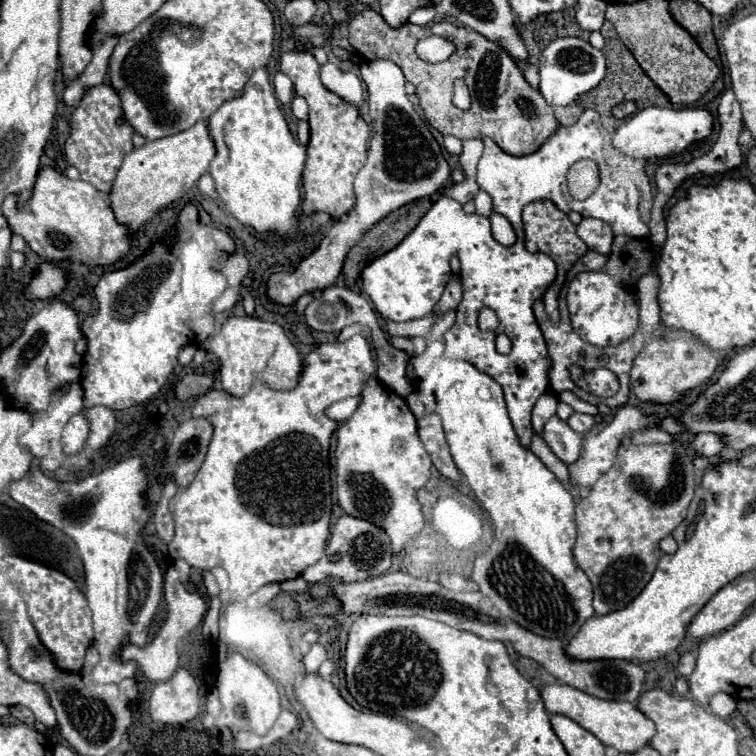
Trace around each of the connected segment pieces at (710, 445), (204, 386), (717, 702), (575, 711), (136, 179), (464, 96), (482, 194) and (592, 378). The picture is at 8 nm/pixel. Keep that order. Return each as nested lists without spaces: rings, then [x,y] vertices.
[[[700,433],[696,435],[696,439],[692,441],[692,449],[698,457],[712,457],[718,455],[720,449],[724,447],[724,443],[720,441],[720,437],[716,437],[714,433]]]
[[[196,373],[184,375],[176,383],[176,395],[180,401],[188,401],[190,397],[198,397],[198,395],[208,393],[212,389],[212,383],[214,383],[212,375],[196,375]]]
[[[716,693],[716,697],[712,697],[712,701],[710,701],[710,711],[714,715],[726,719],[736,711],[736,701],[732,697],[728,697],[726,693]]]
[[[552,683],[542,687],[540,691],[546,711],[548,713],[560,713],[588,729],[592,735],[596,735],[606,747],[614,747],[620,753],[636,753],[650,745],[650,739],[656,735],[656,725],[634,705],[628,701],[604,701],[598,697],[592,697],[580,689],[574,689],[570,685]]]
[[[198,121],[186,131],[148,141],[140,149],[134,149],[124,157],[124,163],[110,191],[110,201],[116,219],[136,231],[142,223],[146,223],[156,213],[164,211],[170,203],[180,201],[194,187],[194,183],[204,173],[208,173],[208,165],[214,155],[216,149],[208,133],[206,121]]]
[[[460,79],[454,81],[454,105],[460,109],[470,109],[470,93],[468,93],[468,87],[464,85],[464,81],[460,81]]]
[[[478,191],[478,195],[474,197],[474,203],[476,203],[476,213],[478,215],[484,215],[484,217],[492,217],[494,215],[492,197],[486,191]]]
[[[572,367],[570,375],[578,387],[588,389],[598,397],[610,397],[618,391],[618,377],[608,369],[594,369],[590,373],[584,373],[580,367]]]

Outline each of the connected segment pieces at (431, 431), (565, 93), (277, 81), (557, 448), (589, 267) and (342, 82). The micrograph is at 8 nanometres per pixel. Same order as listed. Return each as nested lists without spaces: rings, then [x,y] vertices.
[[[436,413],[426,415],[422,419],[418,419],[418,435],[428,451],[428,455],[432,457],[434,467],[448,479],[458,481],[460,473],[452,461],[452,455],[448,453],[448,443],[444,437],[444,429],[442,429],[442,421]]]
[[[578,37],[554,39],[542,53],[540,59],[540,93],[550,107],[564,107],[578,101],[582,93],[592,91],[606,75],[606,61],[602,51]]]
[[[278,71],[274,75],[274,91],[276,91],[276,97],[286,105],[286,103],[292,103],[292,97],[294,97],[294,85],[290,81],[288,75],[284,75],[282,71]]]
[[[556,415],[544,425],[542,437],[548,443],[548,447],[554,451],[554,455],[566,465],[576,461],[576,457],[580,455],[580,441],[582,441],[580,433],[570,429],[570,425]]]
[[[588,251],[588,253],[568,271],[568,277],[566,277],[566,279],[576,277],[580,271],[600,271],[600,269],[604,267],[606,259],[608,259],[606,255],[600,255],[600,253],[596,253],[596,251]]]
[[[326,63],[320,67],[320,77],[322,83],[342,97],[346,103],[360,107],[364,99],[364,89],[362,89],[362,79],[358,79],[352,71],[342,71],[334,63]]]

